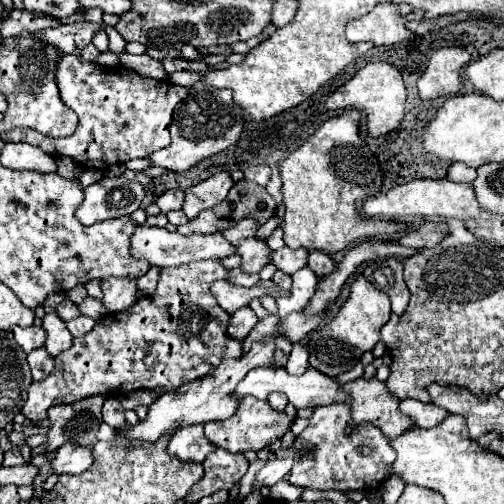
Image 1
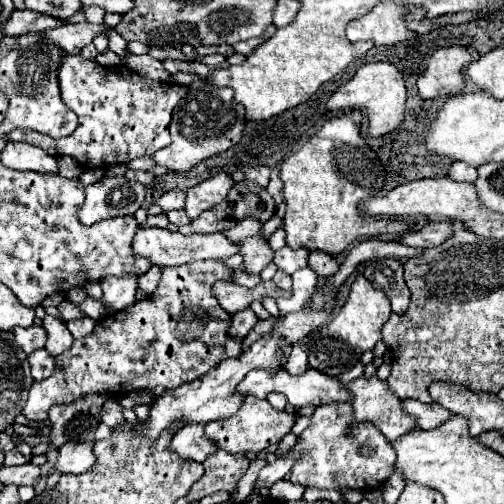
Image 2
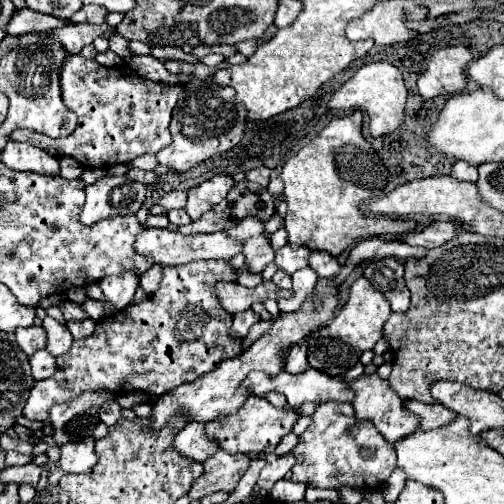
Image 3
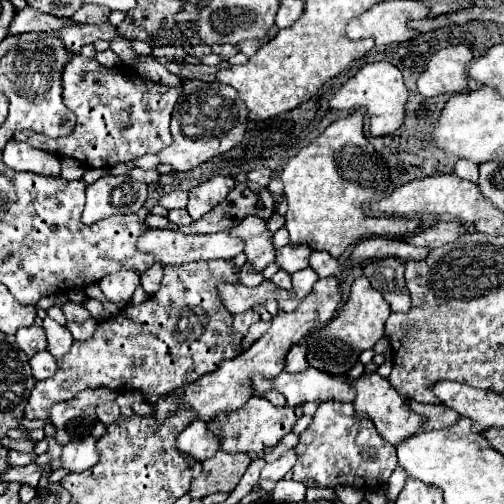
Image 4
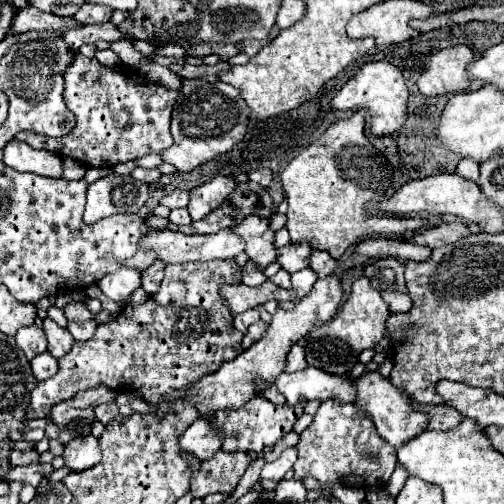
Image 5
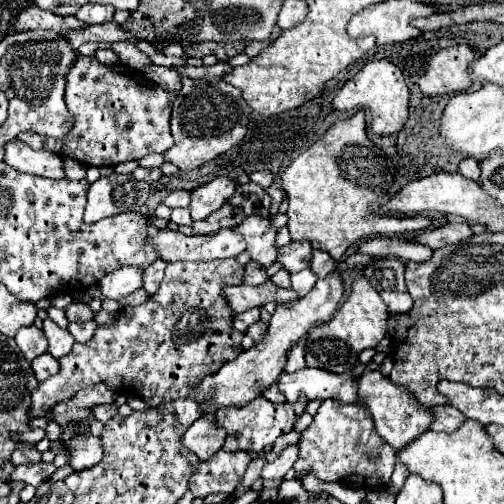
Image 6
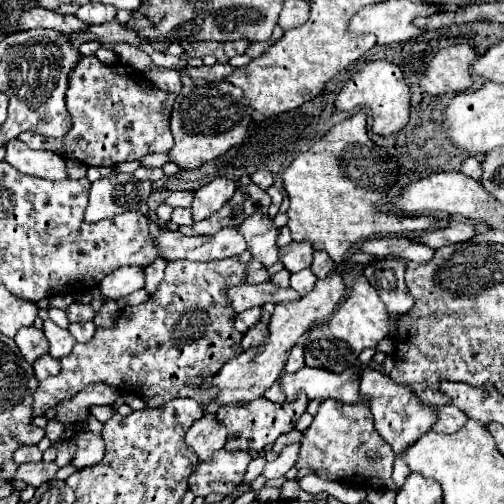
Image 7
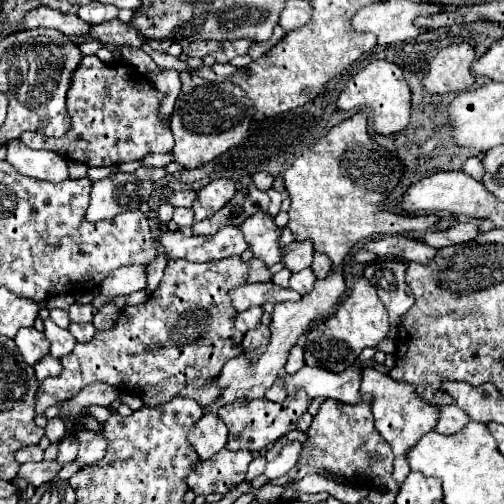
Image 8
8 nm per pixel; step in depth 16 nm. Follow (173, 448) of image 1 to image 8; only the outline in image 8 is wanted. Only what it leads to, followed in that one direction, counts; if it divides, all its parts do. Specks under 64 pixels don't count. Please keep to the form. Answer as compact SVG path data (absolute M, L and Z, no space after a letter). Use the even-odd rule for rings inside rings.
M206 412L188 432L188 444L196 450L200 460L212 458L218 450L224 448L228 438L228 430L216 414Z

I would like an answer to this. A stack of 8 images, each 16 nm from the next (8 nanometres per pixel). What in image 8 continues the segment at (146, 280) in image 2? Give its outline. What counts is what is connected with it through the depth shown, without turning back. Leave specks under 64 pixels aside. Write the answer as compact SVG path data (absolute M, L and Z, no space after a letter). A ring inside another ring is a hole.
M158 254L158 258L156 258L152 264L148 264L148 268L146 268L146 274L148 274L146 292L148 292L148 294L158 288L160 280L162 280L162 276L164 276L164 268L166 268L166 260L164 260L164 256L160 256L160 254Z

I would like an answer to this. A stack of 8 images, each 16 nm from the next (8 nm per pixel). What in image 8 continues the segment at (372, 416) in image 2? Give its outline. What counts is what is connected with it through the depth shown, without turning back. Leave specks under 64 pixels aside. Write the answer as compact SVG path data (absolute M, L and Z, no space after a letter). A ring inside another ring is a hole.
M364 368L362 370L362 384L360 384L360 392L362 394L370 394L370 408L374 414L374 424L376 430L380 432L380 436L392 446L396 462L394 462L394 480L398 486L404 484L406 476L410 474L408 462L404 460L404 452L416 442L420 440L420 436L424 436L424 432L430 432L436 424L436 406L430 406L426 402L420 400L420 396L416 396L412 384L400 384L394 382L390 376L374 370L374 368Z

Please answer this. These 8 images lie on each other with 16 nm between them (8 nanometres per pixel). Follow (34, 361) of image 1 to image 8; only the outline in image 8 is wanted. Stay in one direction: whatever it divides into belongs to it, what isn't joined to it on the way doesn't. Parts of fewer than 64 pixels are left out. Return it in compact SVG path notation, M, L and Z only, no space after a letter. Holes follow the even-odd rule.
M46 354L44 360L38 360L34 364L34 370L36 370L36 378L42 382L42 380L46 380L50 376L58 376L62 368L60 368L60 362L56 358L52 358L50 354Z

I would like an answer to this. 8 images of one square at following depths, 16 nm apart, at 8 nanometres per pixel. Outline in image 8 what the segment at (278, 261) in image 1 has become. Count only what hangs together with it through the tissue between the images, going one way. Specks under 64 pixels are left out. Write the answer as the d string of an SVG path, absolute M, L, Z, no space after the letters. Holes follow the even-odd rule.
M292 242L282 250L282 262L290 272L300 272L312 264L312 242Z

